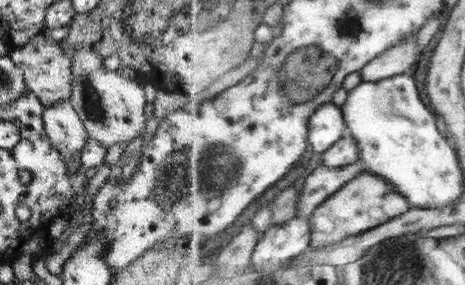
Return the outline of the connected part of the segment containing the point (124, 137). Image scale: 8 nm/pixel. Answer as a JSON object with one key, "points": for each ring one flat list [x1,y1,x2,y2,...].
{"points":[[80,48,70,61,71,93,69,101,78,115,87,136,105,148,126,145,142,134,151,109,145,102,143,87,134,80,103,68,103,58,90,48]]}

